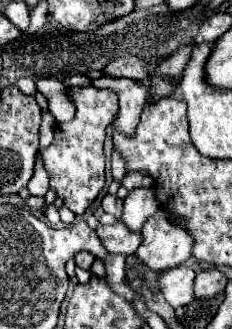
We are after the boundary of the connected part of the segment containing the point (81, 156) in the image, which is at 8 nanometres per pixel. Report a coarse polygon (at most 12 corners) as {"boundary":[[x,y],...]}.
{"boundary":[[73,87],[75,119],[43,151],[51,187],[83,215],[105,185],[113,91]]}

